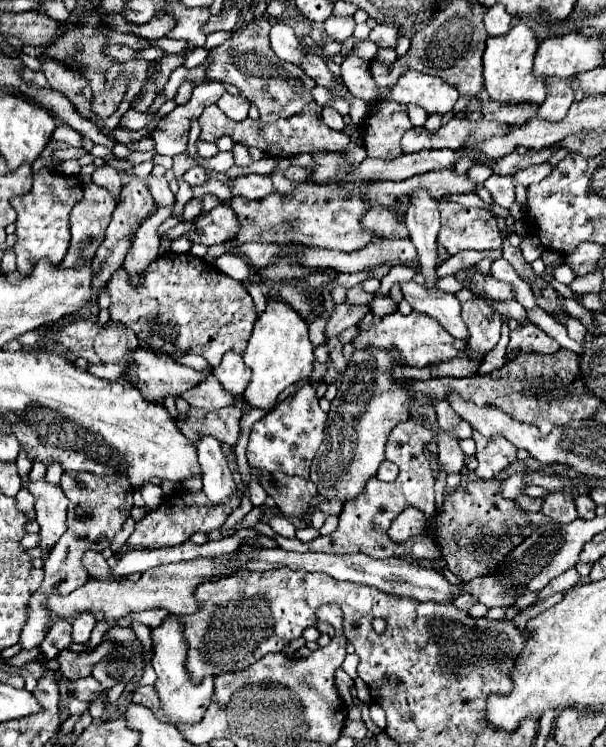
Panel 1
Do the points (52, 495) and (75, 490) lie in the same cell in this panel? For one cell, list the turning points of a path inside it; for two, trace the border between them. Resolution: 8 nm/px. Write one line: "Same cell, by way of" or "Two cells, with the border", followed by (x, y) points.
Two cells, with the border (45, 558), (51, 554), (52, 548), (57, 544), (57, 541), (67, 532), (67, 513), (70, 501), (63, 493), (60, 485)

